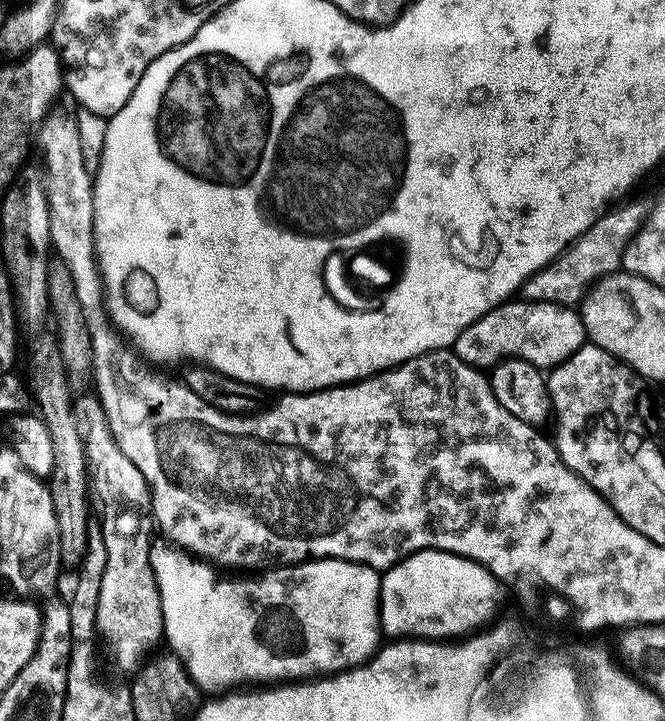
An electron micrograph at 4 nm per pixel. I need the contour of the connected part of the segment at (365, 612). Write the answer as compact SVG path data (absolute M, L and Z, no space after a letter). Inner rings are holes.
M153 543L150 548L152 568L155 570L157 584L160 590L160 600L163 606L164 636L171 651L182 661L197 688L208 692L227 693L236 690L239 684L256 684L252 686L276 686L281 682L304 682L317 674L337 674L350 668L359 668L365 662L371 661L382 644L380 623L380 583L381 573L364 564L355 564L349 560L306 560L302 564L291 566L276 566L263 574L256 574L253 580L219 580L217 569L213 565L167 543Z

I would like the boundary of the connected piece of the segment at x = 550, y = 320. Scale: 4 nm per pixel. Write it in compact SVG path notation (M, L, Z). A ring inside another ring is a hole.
M516 298L511 302L500 304L494 310L490 310L478 322L466 326L466 330L462 330L462 334L458 334L454 351L458 358L462 358L462 362L466 362L471 368L481 370L491 370L504 360L511 359L525 360L541 370L556 370L559 369L563 360L574 355L585 342L584 323L575 307Z

